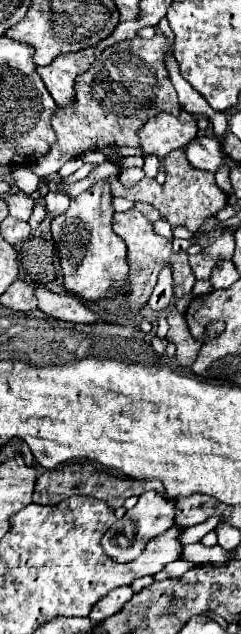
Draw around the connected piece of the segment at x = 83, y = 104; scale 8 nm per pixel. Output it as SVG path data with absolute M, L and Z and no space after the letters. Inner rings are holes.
M157 34L151 40L145 38L133 38L133 40L125 40L119 44L113 44L111 48L103 50L95 62L91 64L91 68L81 74L77 78L77 100L73 108L57 108L51 124L53 130L57 134L57 142L49 148L49 152L45 156L41 156L31 170L37 176L51 176L57 174L59 168L71 160L81 156L87 150L103 150L109 144L119 144L119 146L139 146L139 130L145 126L145 122L159 114L161 110L173 112L179 110L179 98L177 92L169 80L169 70L165 66L165 58L173 52L173 46L167 44L167 36L165 34Z

